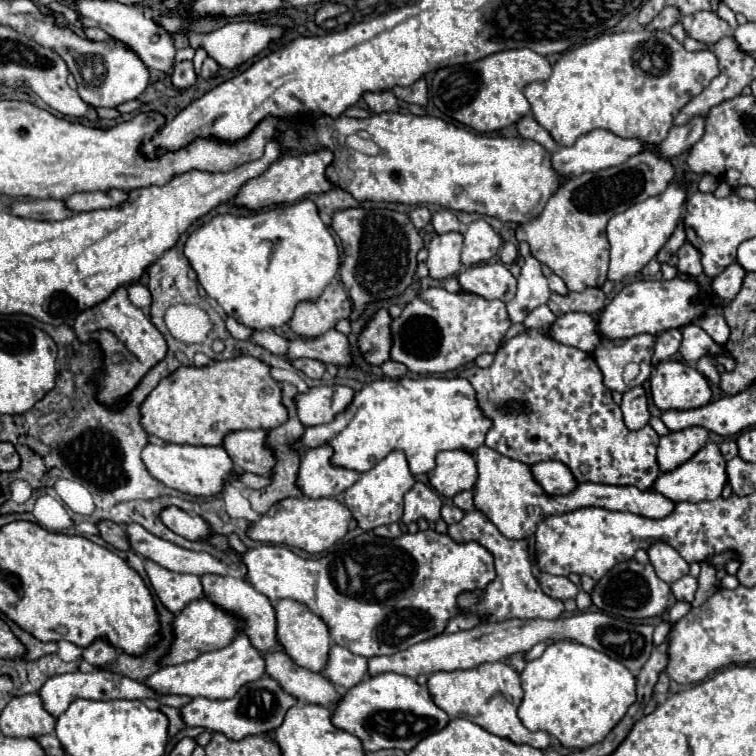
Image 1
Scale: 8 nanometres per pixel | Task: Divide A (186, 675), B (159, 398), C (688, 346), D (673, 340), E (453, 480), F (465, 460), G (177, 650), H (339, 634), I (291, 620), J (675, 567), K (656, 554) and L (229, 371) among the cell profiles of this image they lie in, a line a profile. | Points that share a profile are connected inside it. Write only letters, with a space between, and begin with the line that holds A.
A
B L
C
D
E F
G
H
I
J K

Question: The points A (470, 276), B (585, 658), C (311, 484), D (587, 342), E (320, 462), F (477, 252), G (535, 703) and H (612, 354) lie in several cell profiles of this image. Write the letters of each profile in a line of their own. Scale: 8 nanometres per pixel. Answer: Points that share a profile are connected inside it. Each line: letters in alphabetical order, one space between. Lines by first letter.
A
B G
C E
D
F
H

